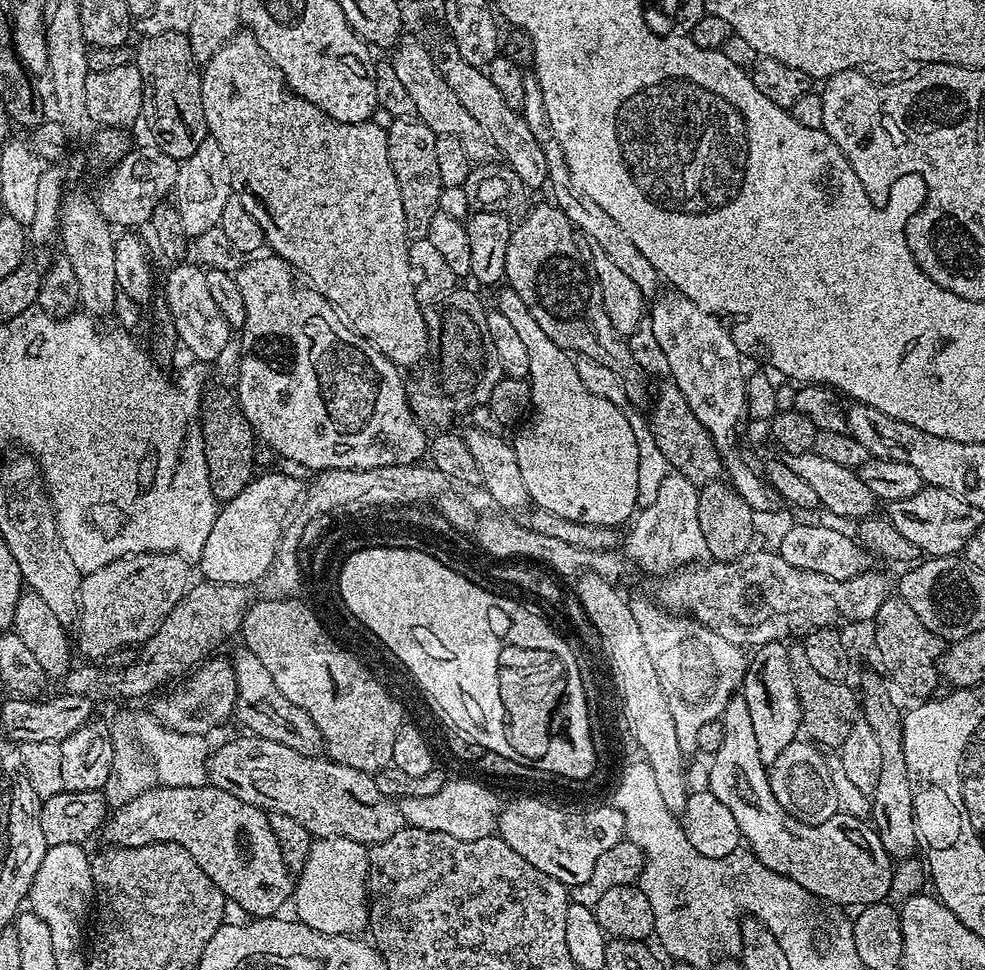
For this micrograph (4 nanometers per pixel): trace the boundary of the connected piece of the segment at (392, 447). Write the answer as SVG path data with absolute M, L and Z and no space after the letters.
M267 255L249 259L235 273L238 290L242 290L242 299L246 302L246 322L239 333L239 336L241 335L240 377L236 380L234 391L236 399L240 401L240 408L250 422L252 431L256 433L263 443L265 440L278 455L285 456L286 459L293 460L294 463L301 464L304 468L312 468L311 470L352 468L354 471L364 471L374 470L375 467L415 464L423 461L430 448L430 436L422 427L420 421L416 419L416 415L412 413L410 405L408 405L408 390L406 380L400 377L403 376L401 369L397 368L395 364L391 364L369 340L363 340L354 329L348 327L344 317L333 308L332 303L326 297L318 294L310 286L305 286L303 283L300 283L301 285L296 284L297 277L294 275L292 265L285 262L281 256Z

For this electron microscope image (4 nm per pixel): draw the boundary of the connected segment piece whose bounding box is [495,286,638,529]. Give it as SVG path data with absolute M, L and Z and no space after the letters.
M504 286L500 290L495 307L506 314L513 329L518 330L530 357L527 378L532 387L530 419L519 429L521 432L512 444L514 454L518 454L518 467L526 481L529 501L537 508L572 522L614 529L619 529L620 524L627 525L638 508L638 442L634 442L634 430L630 430L628 412L619 404L598 398L598 394L590 394L582 378L578 378L576 360L554 342L550 342L542 326L538 326L534 314L526 310L526 302L522 302L522 298L518 298L512 288Z

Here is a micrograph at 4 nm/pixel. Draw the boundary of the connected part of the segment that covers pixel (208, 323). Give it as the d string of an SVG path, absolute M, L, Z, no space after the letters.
M176 262L171 265L168 277L162 280L162 299L172 312L172 324L176 328L176 339L185 344L200 362L216 360L228 348L228 339L233 339L233 329L218 311L218 305L206 286L206 271L199 263Z

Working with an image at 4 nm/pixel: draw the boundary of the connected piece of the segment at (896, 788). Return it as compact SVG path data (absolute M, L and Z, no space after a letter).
M880 676L865 678L865 697L863 696L862 700L862 718L874 730L874 735L878 738L879 749L882 750L882 771L879 774L878 786L870 795L872 801L870 820L880 836L886 854L892 857L893 861L903 862L913 859L918 852L914 794L910 790L910 770L906 770L902 712L901 709L896 709L895 702L888 697L889 685L885 677Z

